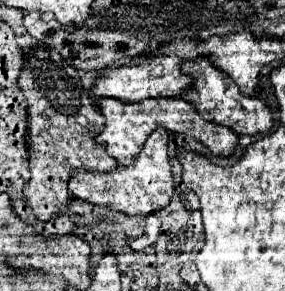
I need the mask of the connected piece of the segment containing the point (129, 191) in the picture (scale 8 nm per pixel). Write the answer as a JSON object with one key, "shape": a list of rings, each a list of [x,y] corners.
{"shape":[[[153,130],[149,138],[145,140],[141,152],[135,156],[131,166],[117,164],[111,172],[93,172],[93,170],[71,170],[69,178],[69,192],[75,198],[99,204],[99,206],[111,206],[113,210],[121,210],[125,214],[151,214],[161,210],[169,204],[171,194],[175,192],[175,182],[171,176],[171,162],[167,154],[167,130]]]}

